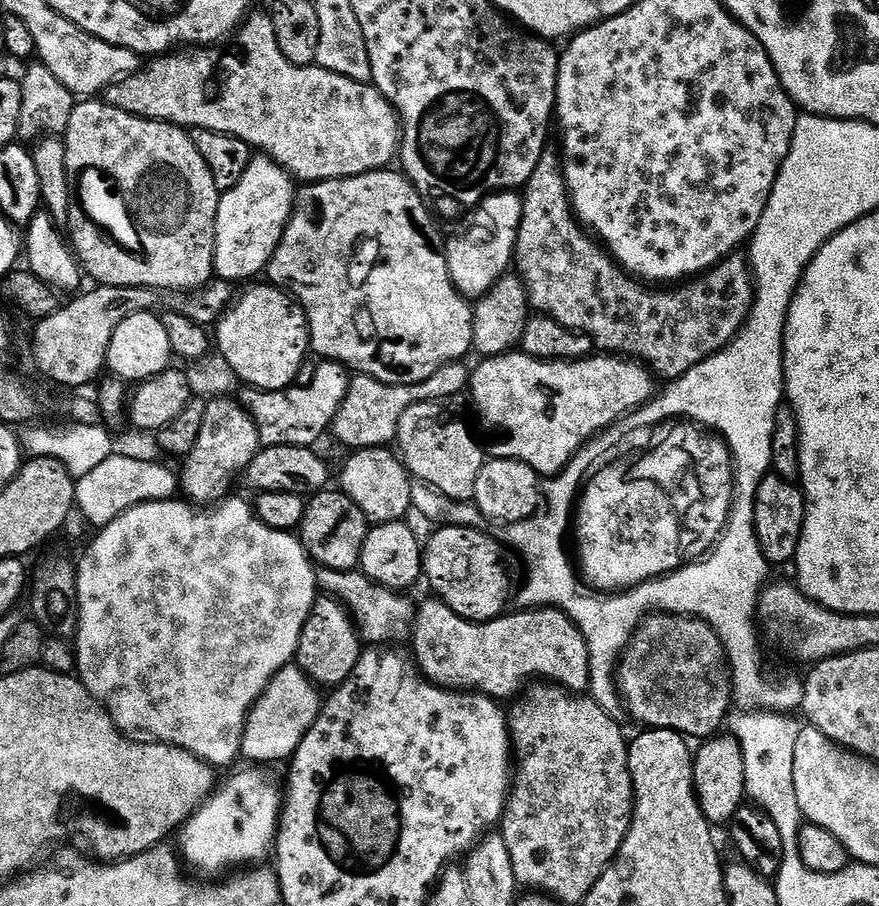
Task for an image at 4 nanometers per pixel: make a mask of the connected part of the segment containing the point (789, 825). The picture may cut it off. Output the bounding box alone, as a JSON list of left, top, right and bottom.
[725,709,804,864]

